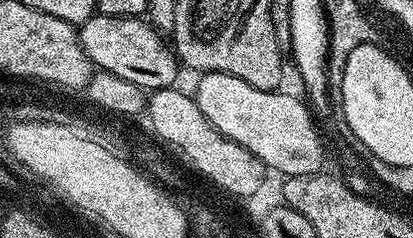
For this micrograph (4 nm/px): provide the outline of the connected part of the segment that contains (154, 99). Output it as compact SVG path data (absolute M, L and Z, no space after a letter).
M179 87L157 88L147 97L146 110L152 113L156 122L157 131L167 136L173 143L180 144L184 151L188 152L196 164L208 172L214 180L224 184L226 191L232 195L244 195L252 192L253 188L263 183L266 167L259 157L250 154L246 146L226 138L215 128L198 110L198 102L195 95L179 92Z

